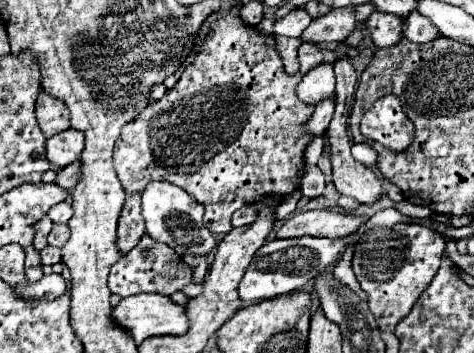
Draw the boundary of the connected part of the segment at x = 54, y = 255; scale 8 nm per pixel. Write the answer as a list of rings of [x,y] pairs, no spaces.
[[[47,246],[47,248],[43,248],[39,254],[41,254],[41,262],[43,262],[43,264],[53,266],[53,264],[59,264],[59,262],[61,262],[61,250],[55,248],[55,246]]]

